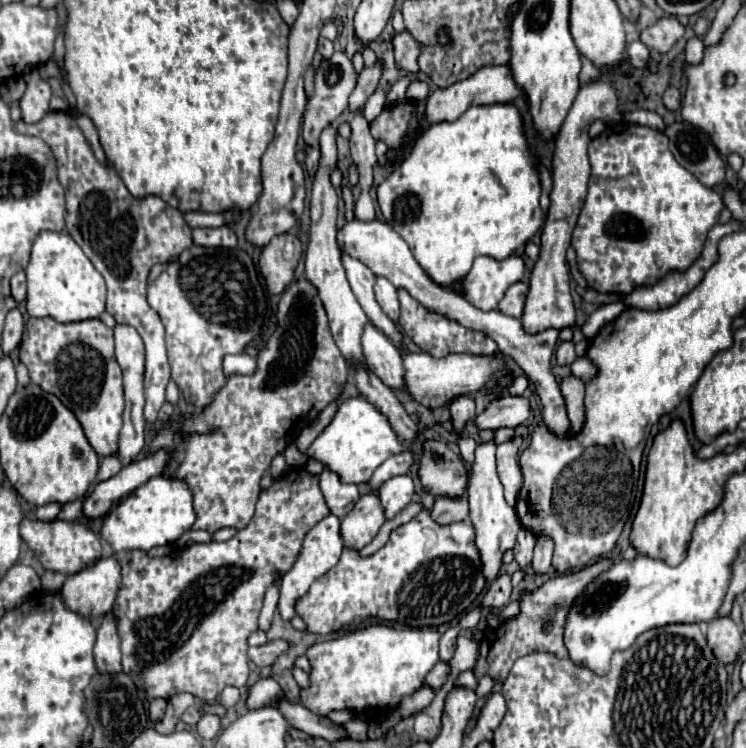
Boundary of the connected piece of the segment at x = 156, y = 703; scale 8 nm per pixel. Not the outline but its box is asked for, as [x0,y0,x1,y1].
[149,698,167,722]

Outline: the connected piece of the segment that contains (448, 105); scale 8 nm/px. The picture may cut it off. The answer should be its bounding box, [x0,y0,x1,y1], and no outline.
[423,66,523,122]

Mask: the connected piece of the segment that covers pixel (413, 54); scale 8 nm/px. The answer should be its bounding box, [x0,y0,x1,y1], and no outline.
[393,30,421,72]

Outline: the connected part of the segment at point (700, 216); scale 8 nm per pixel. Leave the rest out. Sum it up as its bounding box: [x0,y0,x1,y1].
[571,122,725,294]

